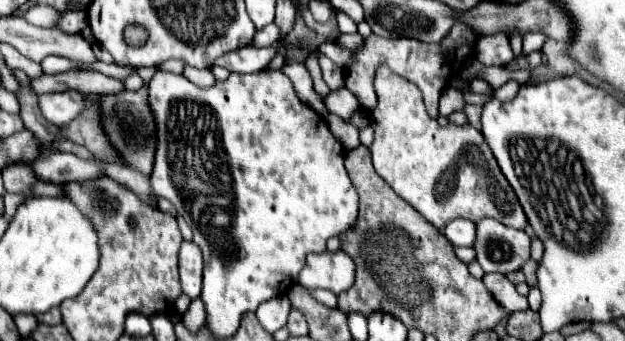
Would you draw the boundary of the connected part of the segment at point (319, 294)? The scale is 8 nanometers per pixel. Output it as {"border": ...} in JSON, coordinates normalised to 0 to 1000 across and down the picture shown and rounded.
{"border":[[[490,848],[506,883],[515,883],[515,889],[522,889],[522,894],[538,894],[541,889],[541,871],[534,865],[534,859],[528,859],[528,853],[518,853],[518,848]]]}

